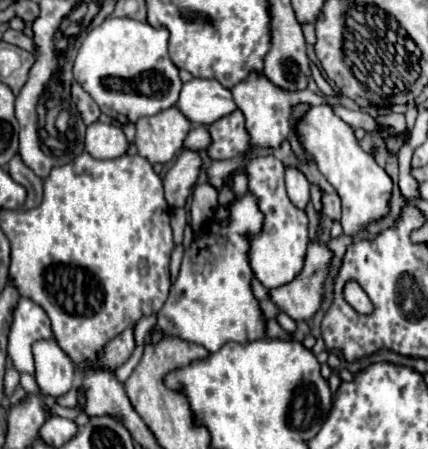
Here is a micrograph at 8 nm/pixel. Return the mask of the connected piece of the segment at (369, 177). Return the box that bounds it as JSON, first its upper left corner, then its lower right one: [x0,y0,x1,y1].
[294,104,392,236]

